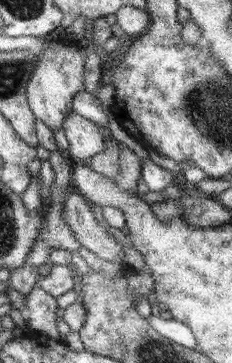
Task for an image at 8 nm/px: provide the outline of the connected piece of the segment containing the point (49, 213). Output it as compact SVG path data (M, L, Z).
M36 119L35 122L36 134L39 138L39 144L51 151L50 158L48 160L53 166L56 178L53 181L53 187L50 188L50 197L46 202L46 227L44 227L44 229L40 231L40 235L36 237L34 245L32 245L32 251L28 253L26 264L30 264L30 266L42 266L42 264L49 261L50 252L52 252L54 248L62 248L72 253L72 262L74 263L74 265L76 265L78 271L82 273L83 277L86 277L90 267L87 265L86 260L79 255L79 250L80 248L82 248L82 244L80 244L79 240L76 240L75 235L70 230L70 227L66 224L66 221L63 219L64 200L67 192L71 188L72 169L68 167L68 164L70 164L70 160L66 158L64 151L62 151L61 148L58 147L53 130L42 120Z

